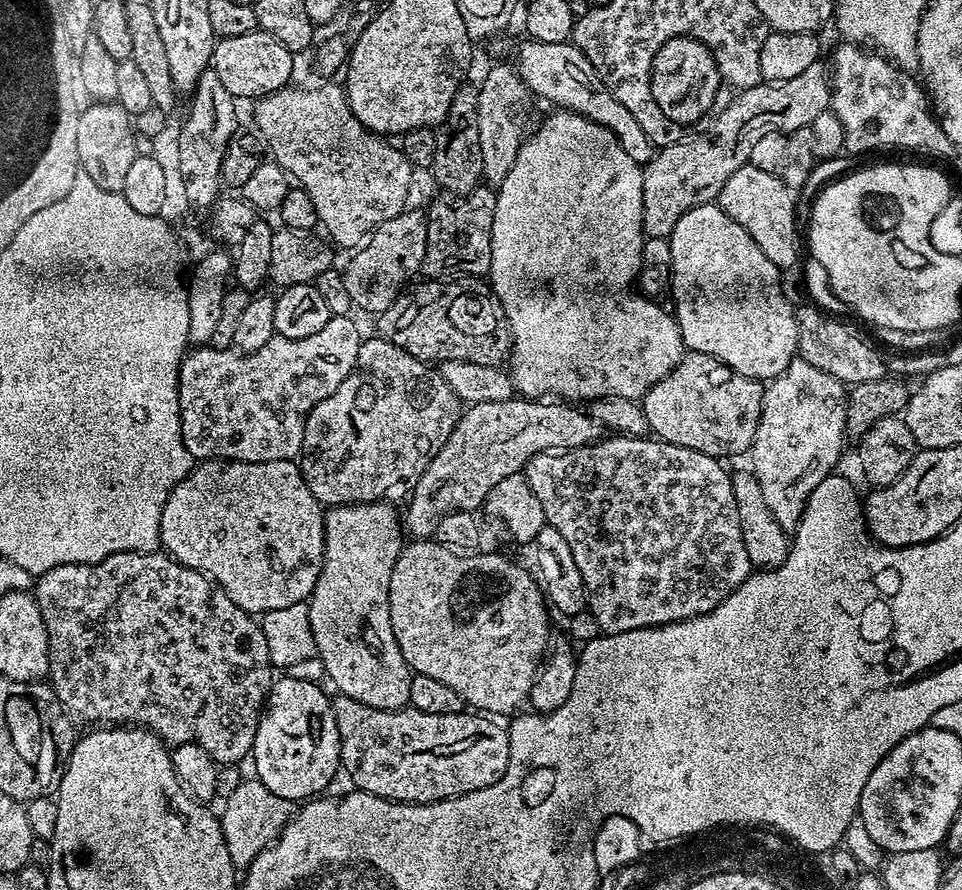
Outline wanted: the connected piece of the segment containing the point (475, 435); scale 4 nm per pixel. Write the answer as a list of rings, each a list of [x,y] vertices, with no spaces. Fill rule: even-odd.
[[[511,398],[465,407],[450,438],[446,438],[442,450],[438,450],[430,466],[426,466],[422,478],[410,493],[410,499],[407,501],[408,513],[405,511],[402,516],[402,524],[407,535],[418,540],[426,540],[437,535],[440,519],[447,512],[475,513],[476,507],[487,501],[490,490],[494,490],[494,486],[498,486],[502,478],[510,478],[510,474],[515,472],[523,473],[530,458],[534,458],[539,452],[581,448],[601,439],[601,424],[585,409],[583,412],[580,408],[583,407],[573,406],[568,402],[545,402],[540,398]]]

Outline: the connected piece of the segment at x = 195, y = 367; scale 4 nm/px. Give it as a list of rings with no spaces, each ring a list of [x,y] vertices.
[[[351,315],[333,316],[318,334],[310,334],[310,338],[291,340],[275,335],[266,346],[243,354],[232,348],[193,347],[180,361],[182,442],[193,461],[295,461],[300,455],[309,410],[318,406],[322,398],[330,398],[356,366],[362,333],[352,319]]]

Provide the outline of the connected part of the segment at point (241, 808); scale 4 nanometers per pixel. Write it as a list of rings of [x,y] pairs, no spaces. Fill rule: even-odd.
[[[255,778],[241,779],[238,790],[223,801],[222,807],[224,809],[219,809],[218,815],[226,838],[226,850],[230,850],[230,858],[240,870],[247,869],[248,863],[275,841],[294,812],[293,801],[270,794],[262,781]]]

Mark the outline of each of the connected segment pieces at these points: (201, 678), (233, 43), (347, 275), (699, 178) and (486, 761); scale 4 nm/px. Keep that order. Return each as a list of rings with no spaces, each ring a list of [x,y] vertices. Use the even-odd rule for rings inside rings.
[[[119,552],[102,558],[97,564],[63,564],[44,572],[34,584],[34,597],[46,622],[50,666],[48,676],[55,699],[84,726],[139,726],[155,732],[165,745],[197,744],[206,749],[217,765],[240,764],[251,753],[254,734],[264,711],[268,691],[272,689],[274,668],[270,658],[270,646],[266,646],[266,634],[260,628],[260,620],[253,613],[239,608],[224,589],[198,568],[188,568],[173,560],[167,552]]]
[[[257,30],[250,34],[241,34],[238,38],[217,39],[210,68],[218,74],[218,82],[222,82],[222,86],[226,86],[226,90],[234,98],[259,98],[277,92],[291,81],[288,79],[292,76],[292,60],[293,53],[288,52],[282,42]]]
[[[405,210],[398,213],[394,218],[390,218],[386,222],[382,222],[379,226],[372,231],[371,236],[368,237],[366,243],[363,246],[357,247],[355,251],[351,253],[352,261],[348,264],[348,269],[343,269],[343,278],[345,280],[347,293],[350,294],[353,305],[357,309],[361,308],[364,312],[385,312],[387,313],[391,309],[392,305],[396,303],[396,297],[401,295],[405,291],[404,283],[411,278],[412,275],[417,275],[420,272],[420,267],[422,266],[422,258],[426,254],[426,226],[428,225],[427,215],[423,211],[411,212],[411,210]]]
[[[817,62],[803,74],[798,74],[798,78],[790,78],[790,82],[761,82],[746,90],[736,96],[734,102],[726,106],[726,110],[715,113],[705,132],[697,131],[678,142],[663,145],[656,157],[649,164],[643,165],[642,226],[645,237],[649,241],[667,241],[674,226],[678,226],[678,218],[682,218],[686,210],[713,203],[719,197],[722,186],[726,186],[726,178],[748,163],[750,146],[754,146],[762,134],[787,134],[809,127],[814,118],[818,118],[818,114],[829,111],[831,103],[832,81],[829,69]]]
[[[337,695],[332,700],[332,709],[334,710],[334,722],[338,722],[338,734],[340,735],[340,762],[343,771],[348,771],[348,776],[353,780],[355,787],[361,792],[369,792],[375,796],[381,796],[387,800],[401,800],[403,804],[433,804],[439,800],[445,800],[451,796],[461,796],[474,790],[482,790],[502,778],[506,774],[506,766],[510,762],[510,732],[503,728],[495,719],[489,718],[484,714],[477,714],[472,710],[465,710],[458,714],[426,714],[422,710],[413,708],[399,708],[398,710],[380,710],[358,702],[349,696]]]

